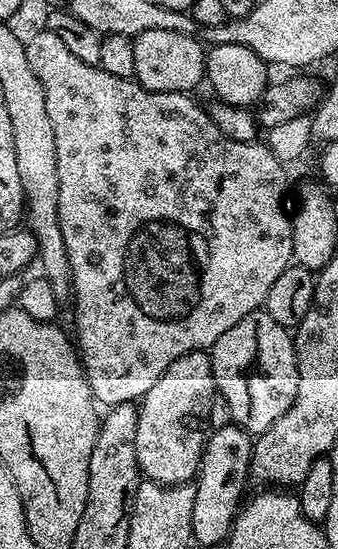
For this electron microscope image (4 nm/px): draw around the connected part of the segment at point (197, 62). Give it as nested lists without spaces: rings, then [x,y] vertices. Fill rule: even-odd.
[[[150,29],[133,38],[134,80],[154,93],[187,93],[205,81],[205,45],[198,36],[179,31]]]

